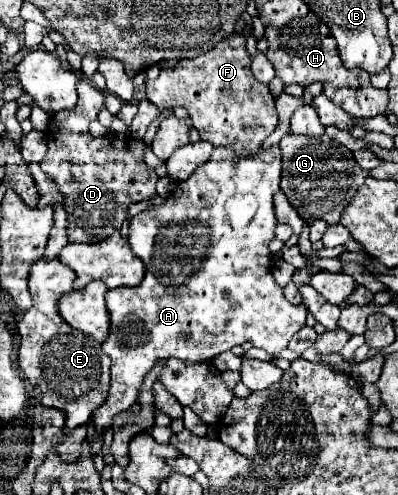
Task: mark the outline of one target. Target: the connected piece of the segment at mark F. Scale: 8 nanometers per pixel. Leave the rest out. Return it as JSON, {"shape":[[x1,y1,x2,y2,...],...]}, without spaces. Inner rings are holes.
{"shape":[[239,33,195,59,183,59,173,69,161,69,155,81,145,83,145,95,161,111,185,107,201,139,213,147,233,147,239,155,257,153,277,125,275,99,267,85,251,75,251,57]]}

